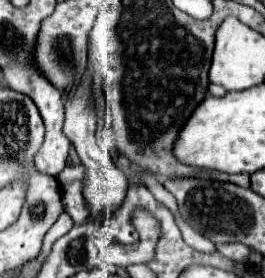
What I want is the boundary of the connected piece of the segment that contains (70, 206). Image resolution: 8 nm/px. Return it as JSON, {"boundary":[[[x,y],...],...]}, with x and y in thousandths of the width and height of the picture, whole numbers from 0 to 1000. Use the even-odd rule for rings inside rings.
{"boundary":[[[272,655],[234,680],[234,737],[242,763],[257,763],[279,806],[309,806],[332,784],[332,755],[309,712],[309,655]]]}

